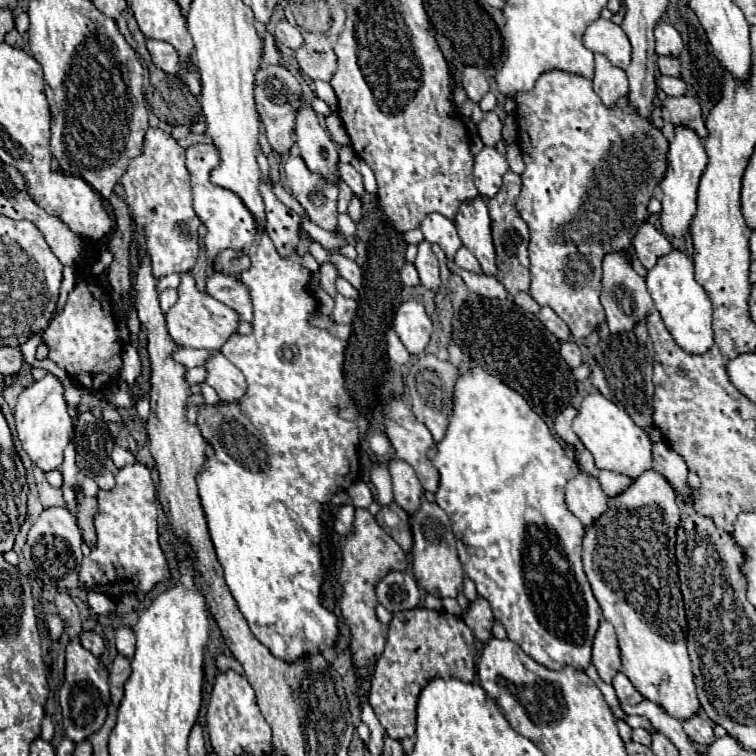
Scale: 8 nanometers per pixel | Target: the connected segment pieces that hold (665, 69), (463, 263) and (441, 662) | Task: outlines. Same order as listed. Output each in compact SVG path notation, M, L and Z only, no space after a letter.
M660 56L658 68L666 76L680 76L680 60L674 58L674 56Z
M464 246L456 252L454 262L456 262L456 266L460 266L460 268L464 268L464 270L470 270L470 272L482 272L478 260L476 260Z
M414 608L394 614L370 690L370 704L394 740L412 738L416 730L416 698L432 678L458 678L473 682L476 675L475 637L462 618L444 610Z

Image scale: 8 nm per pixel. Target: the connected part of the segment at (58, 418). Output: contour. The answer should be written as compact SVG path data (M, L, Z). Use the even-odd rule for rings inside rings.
M46 374L42 380L28 386L16 402L14 418L22 448L28 452L32 462L44 472L60 468L62 452L70 442L70 430L72 430L72 418L68 414L68 404L64 400L62 382L54 374Z

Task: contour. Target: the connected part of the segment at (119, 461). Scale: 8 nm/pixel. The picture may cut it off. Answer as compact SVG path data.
M114 446L114 450L112 450L112 460L114 460L116 468L124 468L124 466L132 464L136 458L134 458L132 452L128 452L128 450L120 448L120 446Z

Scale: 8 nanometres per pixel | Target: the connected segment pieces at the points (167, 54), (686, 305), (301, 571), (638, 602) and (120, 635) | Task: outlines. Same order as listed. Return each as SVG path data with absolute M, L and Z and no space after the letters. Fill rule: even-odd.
M150 38L150 40L146 40L146 46L148 46L148 52L150 52L156 68L164 70L166 74L176 74L180 70L180 60L178 60L178 54L172 48L172 44Z
M680 250L664 254L646 276L654 306L678 346L690 354L704 354L712 344L712 304L704 288L694 280L694 262Z
M194 144L194 146L190 146L188 150L186 150L186 168L188 168L188 172L190 172L190 176L192 176L192 194L194 194L194 210L196 210L196 214L198 214L198 218L204 222L204 226L206 226L206 236L204 236L204 244L206 244L206 254L208 254L208 264L216 264L216 258L218 258L218 254L222 252L222 250L226 250L226 248L230 248L230 250L240 250L240 252L244 252L244 254L248 254L250 256L250 268L248 270L242 270L242 272L238 272L238 274L234 274L234 278L236 280L240 280L248 290L250 290L250 300L252 300L252 306L254 306L254 318L252 318L252 332L248 334L248 336L242 336L242 334L232 334L230 338L228 338L228 342L224 344L224 348L220 348L220 352L228 358L228 360L232 360L242 372L244 372L244 376L246 376L246 382L248 382L248 394L246 396L256 396L256 398L262 398L262 424L266 424L266 436L262 436L260 434L260 430L252 424L252 420L250 420L250 416L246 414L246 406L244 406L244 400L236 400L236 402L220 402L220 404L216 404L216 406L208 406L208 404L204 404L202 408L200 408L200 412L198 412L198 420L196 420L196 424L198 424L198 428L200 428L200 432L202 432L202 436L204 436L204 440L210 444L210 448L212 448L212 456L208 456L206 458L206 462L204 462L204 468L198 472L198 476L196 476L196 482L198 482L198 492L200 492L200 500L202 500L202 508L204 508L204 514L206 514L206 520L208 520L208 530L210 530L210 538L212 538L212 542L214 542L214 548L216 548L216 554L218 554L218 560L220 560L220 564L222 564L222 568L224 568L224 574L226 574L226 584L230 586L230 592L232 592L232 596L234 596L234 600L236 600L236 604L238 604L238 608L240 608L240 612L244 614L244 618L248 620L248 626L252 628L252 632L254 632L254 636L274 654L274 656L278 656L278 658L282 658L282 660L286 660L286 662L292 662L292 660L296 660L296 658L300 658L302 654L312 654L312 652L322 652L322 650L326 650L328 646L332 646L334 644L334 640L336 640L336 636L338 636L338 618L336 618L336 614L332 614L332 612L328 612L322 604L320 604L320 584L322 584L322 558L320 558L320 548L319 543L321 541L322 536L322 528L320 528L320 520L318 518L314 518L316 516L316 512L320 514L320 508L324 506L324 504L328 504L330 502L330 498L338 492L338 490L346 490L348 486L352 486L352 482L354 480L358 480L358 426L356 426L356 422L350 422L350 420L344 420L338 412L342 410L342 408L350 408L352 406L352 398L350 398L350 394L348 394L348 390L346 390L346 384L344 384L344 350L346 350L346 346L348 346L348 342L346 340L340 340L340 338L336 338L336 336L332 336L328 330L320 330L320 328L314 328L312 324L310 324L310 318L312 318L312 314L318 310L318 302L316 302L316 296L314 296L314 292L312 292L312 288L310 288L310 276L312 276L312 272L308 270L308 268L304 268L304 264L302 264L302 258L298 256L298 252L292 252L292 256L280 256L278 252L276 252L276 246L272 244L272 240L270 240L270 236L268 236L268 232L258 224L258 220L252 216L252 212L248 212L248 208L244 206L244 202L234 194L234 192L228 192L226 188L220 188L220 186L216 186L216 184L212 184L212 180L210 180L210 172L212 172L212 168L216 168L216 164L220 164L220 156L216 156L216 148L212 148L210 144ZM284 346L296 346L298 348L298 356L294 358L294 362L290 362L290 360L282 360L282 348ZM302 518L308 518L308 522L316 522L316 528L320 528L320 530L304 530L304 526L302 526Z
M648 470L638 476L622 494L610 498L608 508L610 510L606 510L598 520L594 520L592 526L586 528L582 554L584 572L606 622L610 622L616 630L618 648L622 654L622 672L646 700L658 702L670 716L686 720L698 712L700 704L696 698L690 656L686 650L686 614L678 588L676 528L680 524L680 508L676 504L676 494L662 474Z
M118 628L116 630L116 648L118 648L118 654L122 654L126 658L134 656L136 638L134 638L134 632L130 628Z

